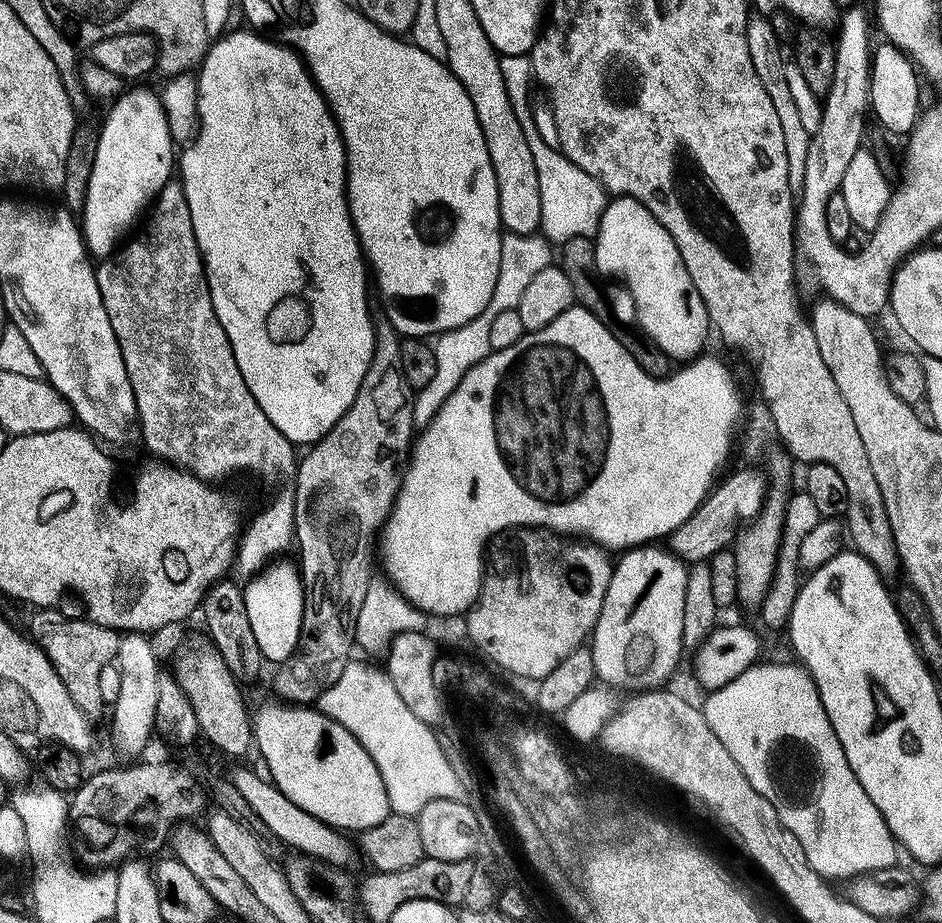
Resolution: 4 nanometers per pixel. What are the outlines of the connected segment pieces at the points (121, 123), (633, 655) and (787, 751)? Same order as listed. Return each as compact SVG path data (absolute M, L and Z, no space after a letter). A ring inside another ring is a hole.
M144 86L133 87L136 88L133 92L128 90L118 96L109 107L113 108L109 110L104 125L99 125L98 128L97 154L94 155L93 169L90 172L82 211L84 244L89 253L96 258L107 258L121 247L122 241L133 231L131 228L135 226L136 219L140 215L143 217L149 211L150 205L159 196L162 186L173 175L174 145L170 138L170 126L166 122L166 114L162 110L162 102L155 91L151 92L148 88L140 87Z
M637 546L627 549L621 556L624 557L620 561L615 561L602 610L590 633L594 670L597 677L613 689L659 689L669 683L667 680L671 678L672 671L680 664L680 651L684 652L686 648L683 642L682 612L685 609L689 565L664 546Z
M796 662L764 663L753 664L726 686L707 693L708 701L703 702L702 709L710 729L738 762L754 790L774 806L785 832L806 854L810 866L819 876L844 882L864 872L893 867L897 863L897 842L878 806L870 802L870 794L862 790L862 782L858 782L854 770L850 770L850 762L846 762L841 742L830 726L812 676Z

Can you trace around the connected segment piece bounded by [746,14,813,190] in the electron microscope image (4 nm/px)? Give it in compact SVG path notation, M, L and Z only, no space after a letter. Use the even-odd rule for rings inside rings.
M752 14L748 17L746 26L746 46L750 46L750 62L754 62L754 74L758 74L758 82L770 97L770 103L778 114L778 123L782 126L782 139L786 145L786 166L790 186L796 190L804 180L806 174L806 154L810 154L810 140L813 133L806 130L805 124L800 119L794 98L790 95L790 86L786 82L786 66L789 61L784 57L785 45L774 34L769 17L764 14Z

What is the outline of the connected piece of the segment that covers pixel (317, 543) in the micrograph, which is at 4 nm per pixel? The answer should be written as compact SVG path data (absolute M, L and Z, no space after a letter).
M387 318L381 319L375 330L374 354L370 358L366 378L362 378L362 386L358 386L358 394L354 394L354 402L350 402L350 410L346 410L336 425L305 451L308 452L305 456L303 453L299 457L296 465L296 488L292 492L296 527L294 544L297 549L300 547L298 571L304 583L304 613L296 649L275 669L276 677L272 680L273 690L280 695L277 697L293 706L315 705L319 697L338 682L348 662L353 659L355 622L365 601L367 587L374 580L372 552L374 556L378 537L392 512L414 443L414 391L403 373L402 337Z

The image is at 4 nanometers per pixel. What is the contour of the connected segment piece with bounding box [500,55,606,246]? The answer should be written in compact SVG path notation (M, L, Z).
M527 55L500 56L502 79L506 82L506 91L510 96L510 105L521 123L522 131L534 156L535 169L538 170L539 189L541 191L541 222L539 231L545 232L556 246L562 245L570 238L579 236L595 237L600 229L600 219L604 213L606 193L601 184L586 170L574 166L564 157L559 147L544 141L536 120L532 117L532 104L528 101L528 91L534 88L532 62Z

